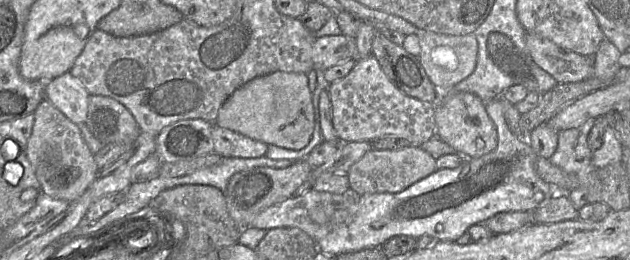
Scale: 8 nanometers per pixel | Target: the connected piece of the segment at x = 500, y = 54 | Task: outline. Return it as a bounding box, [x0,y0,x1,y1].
[487,33,535,85]

